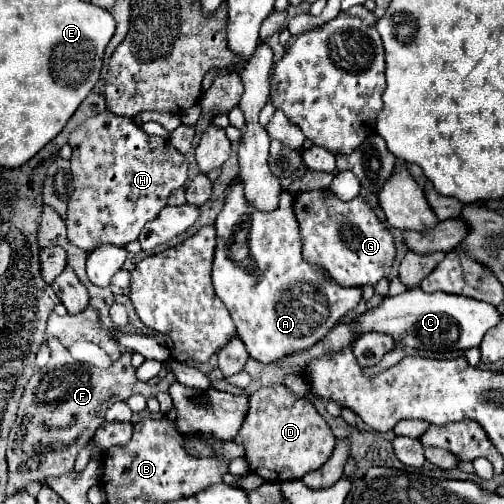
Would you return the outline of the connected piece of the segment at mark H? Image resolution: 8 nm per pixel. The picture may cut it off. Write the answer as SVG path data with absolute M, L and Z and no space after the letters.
M108 111L86 119L70 133L74 193L68 203L68 239L80 249L100 245L126 247L138 241L148 221L166 207L170 193L186 181L186 159L168 139L148 135L130 117L114 117Z

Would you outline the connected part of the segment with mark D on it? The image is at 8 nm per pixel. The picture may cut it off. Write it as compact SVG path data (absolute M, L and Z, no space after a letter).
M270 385L248 397L248 409L234 443L244 447L244 459L252 473L264 481L282 483L302 479L306 473L322 467L332 455L336 437L310 399L290 399L282 385Z

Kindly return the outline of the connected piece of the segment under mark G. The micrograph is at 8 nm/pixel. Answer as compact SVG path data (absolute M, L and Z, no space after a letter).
M330 189L302 191L294 197L294 215L300 225L304 261L326 269L338 285L376 285L382 277L388 277L396 257L394 235L376 217L364 197L342 201Z

